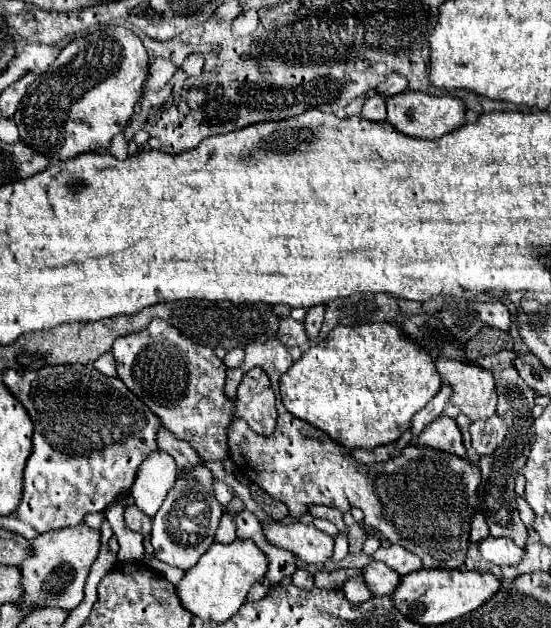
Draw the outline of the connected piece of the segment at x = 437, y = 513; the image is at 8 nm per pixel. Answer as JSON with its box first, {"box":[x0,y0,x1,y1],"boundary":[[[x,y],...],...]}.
{"box":[227,400,481,568],"boundary":[[[277,400],[277,426],[271,436],[255,434],[241,418],[233,416],[227,428],[229,456],[235,462],[237,472],[241,472],[249,482],[263,488],[275,500],[289,508],[289,516],[299,518],[307,512],[307,506],[323,504],[349,512],[351,508],[361,508],[365,512],[365,524],[381,532],[389,544],[399,544],[423,560],[423,568],[461,568],[465,562],[469,546],[471,520],[477,514],[477,494],[481,484],[481,468],[467,458],[451,456],[451,452],[439,452],[437,448],[423,448],[419,444],[407,444],[403,452],[389,460],[373,466],[363,466],[355,462],[349,452],[335,444],[325,432],[313,428],[311,424],[291,416],[283,404]]]}

